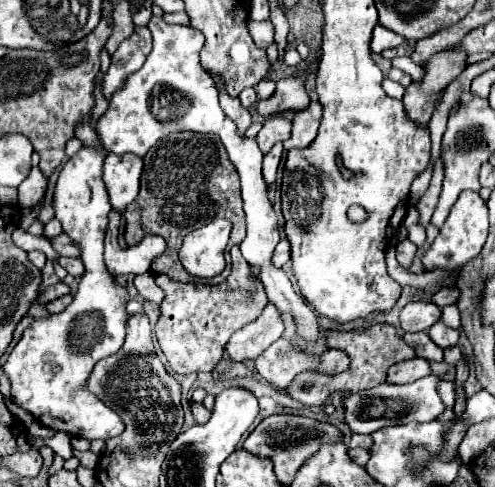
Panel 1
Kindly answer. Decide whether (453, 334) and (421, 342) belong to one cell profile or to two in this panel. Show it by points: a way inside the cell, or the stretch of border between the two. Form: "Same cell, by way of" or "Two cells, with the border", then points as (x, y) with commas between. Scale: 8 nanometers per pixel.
Two cells, with the border (428, 332), (429, 337), (431, 337), (431, 339), (433, 340), (433, 343), (436, 343), (443, 350)

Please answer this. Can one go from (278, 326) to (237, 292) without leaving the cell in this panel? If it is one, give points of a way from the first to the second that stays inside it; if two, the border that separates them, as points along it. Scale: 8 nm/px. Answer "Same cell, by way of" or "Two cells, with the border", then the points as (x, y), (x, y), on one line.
Two cells, with the border (225, 352), (229, 339), (247, 323), (251, 323), (251, 321), (259, 317), (269, 302)

